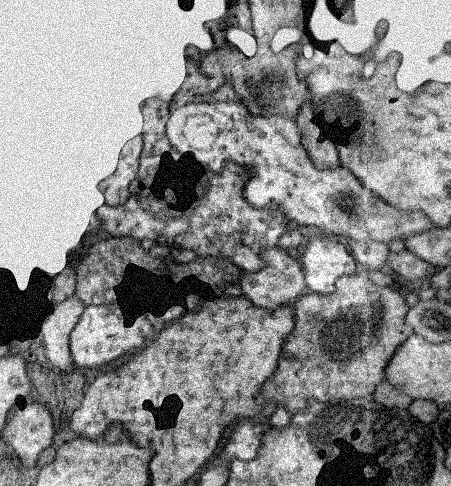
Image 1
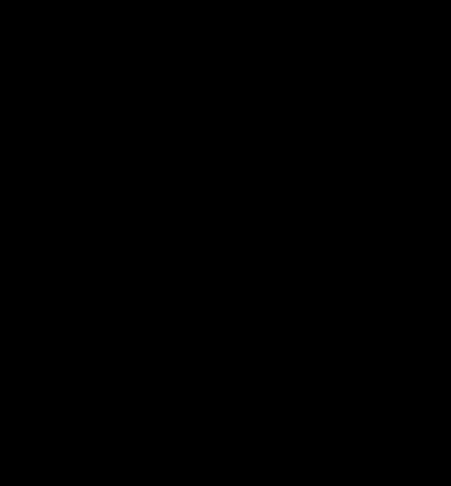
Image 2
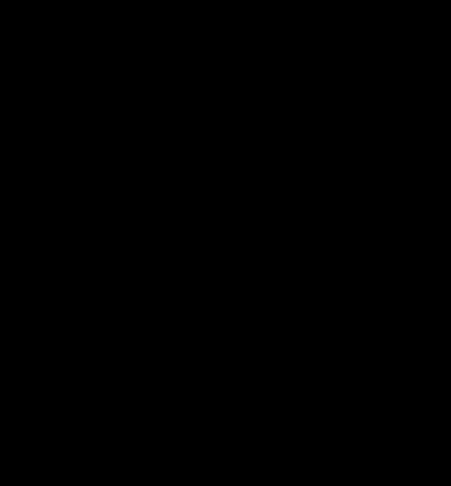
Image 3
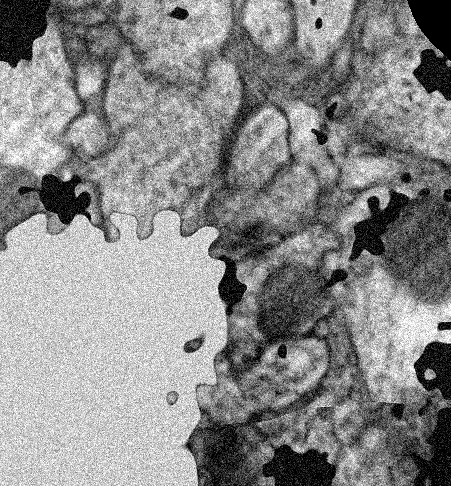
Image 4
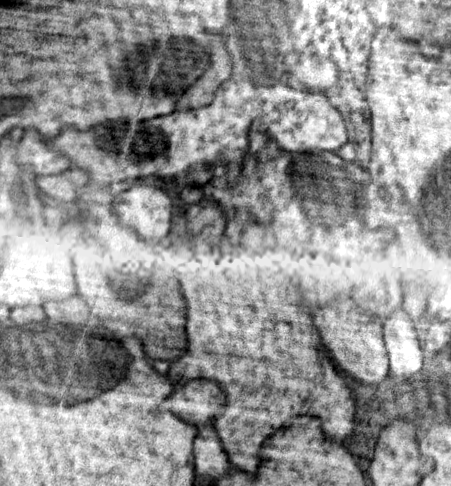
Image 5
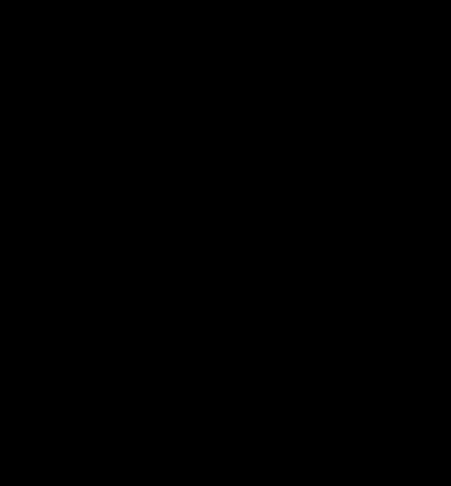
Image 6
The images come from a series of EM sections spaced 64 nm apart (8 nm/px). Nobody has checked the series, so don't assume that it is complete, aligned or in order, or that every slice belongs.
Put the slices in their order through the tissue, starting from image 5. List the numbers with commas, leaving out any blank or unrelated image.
5, 4, 1

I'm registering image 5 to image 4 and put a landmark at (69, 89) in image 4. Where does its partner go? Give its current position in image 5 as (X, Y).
(187, 451)

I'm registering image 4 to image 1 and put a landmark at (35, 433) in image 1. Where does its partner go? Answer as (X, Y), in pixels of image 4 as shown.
(261, 21)

